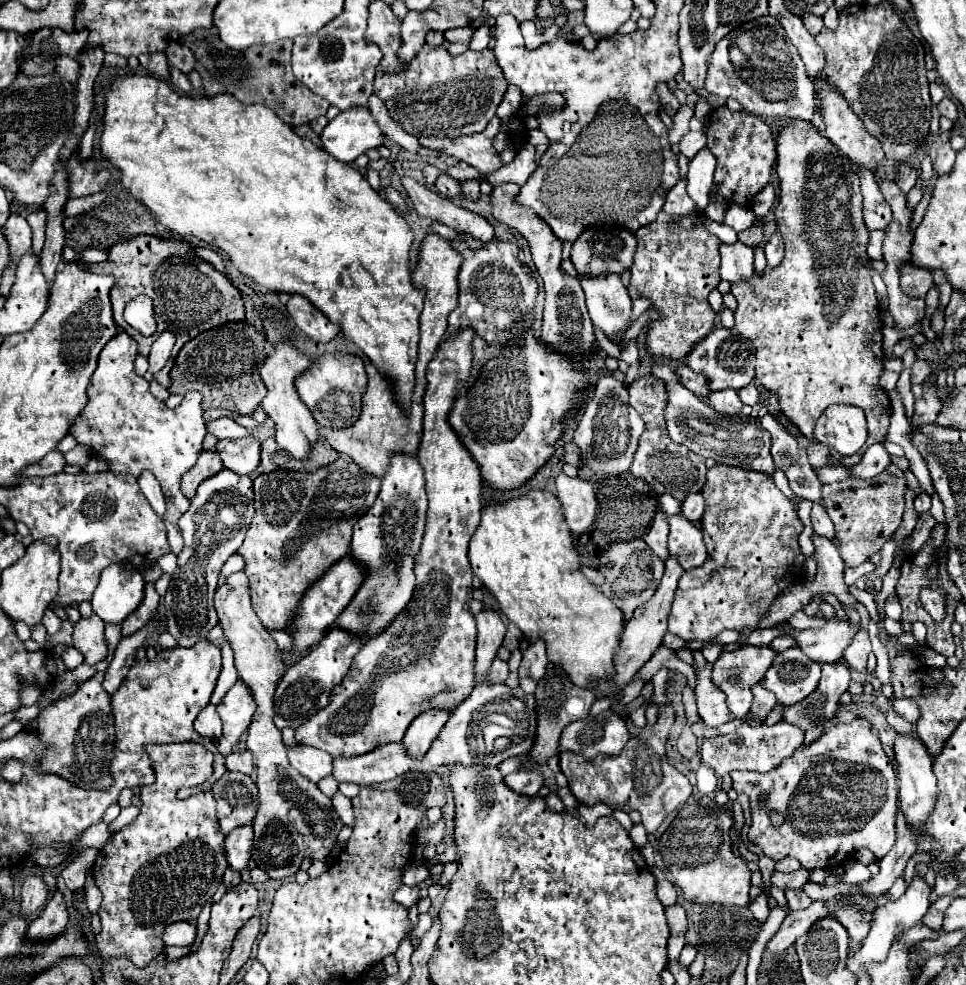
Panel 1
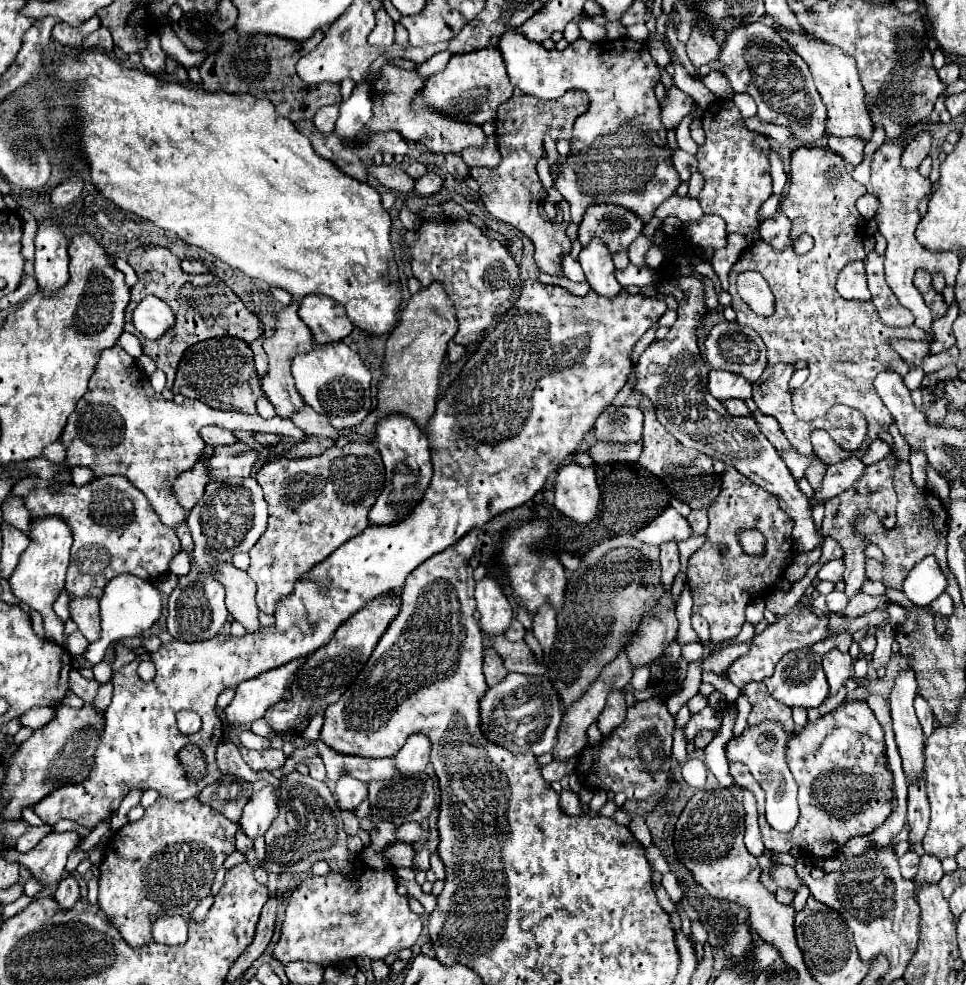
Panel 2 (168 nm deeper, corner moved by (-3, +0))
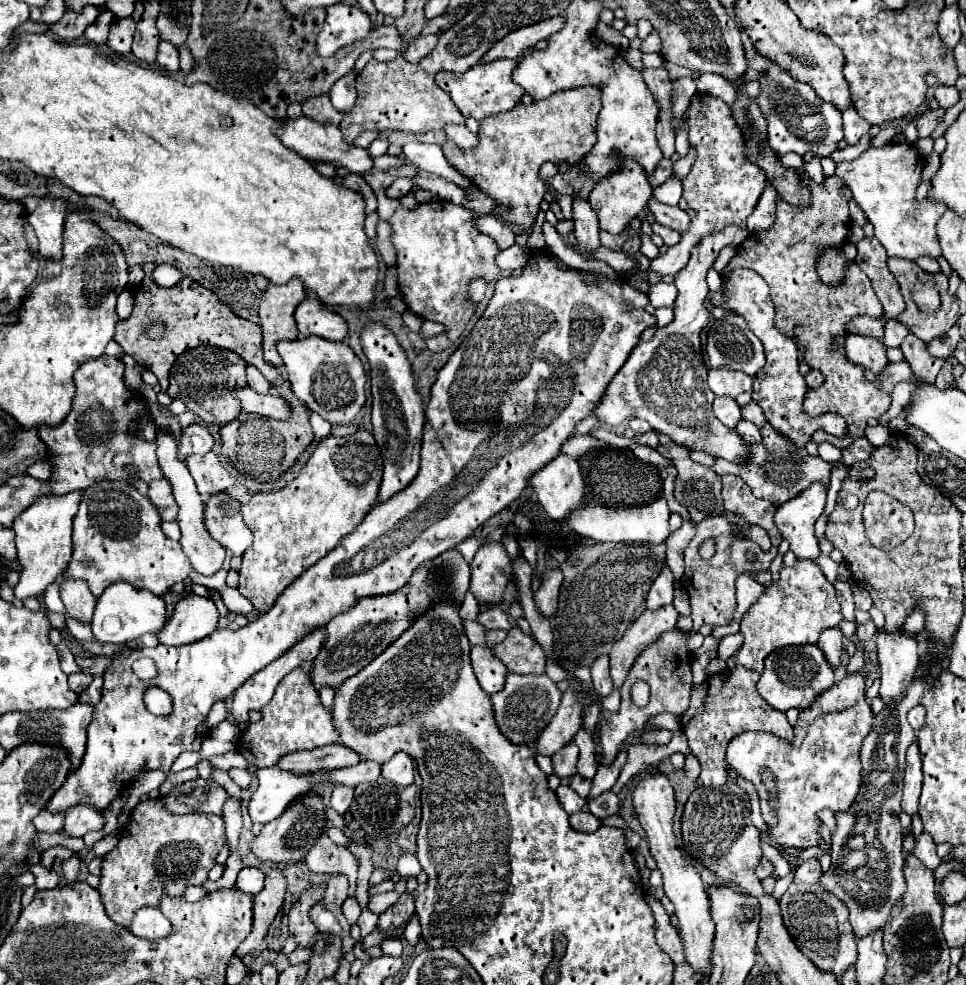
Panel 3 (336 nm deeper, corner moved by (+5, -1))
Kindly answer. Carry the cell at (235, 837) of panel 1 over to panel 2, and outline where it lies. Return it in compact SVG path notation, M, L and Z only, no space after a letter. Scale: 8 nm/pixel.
M268 785L250 798L249 804L243 808L239 826L245 836L255 840L257 836L263 836L267 832L275 816L277 816L277 802L273 786Z

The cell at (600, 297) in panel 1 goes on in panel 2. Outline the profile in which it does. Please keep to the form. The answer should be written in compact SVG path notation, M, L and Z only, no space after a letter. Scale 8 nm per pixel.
M593 240L587 248L583 248L579 254L579 264L583 266L591 290L599 296L613 298L623 290L621 284L617 284L613 258L603 242Z

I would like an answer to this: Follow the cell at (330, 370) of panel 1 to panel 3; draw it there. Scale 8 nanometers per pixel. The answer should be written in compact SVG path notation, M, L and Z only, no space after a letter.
M317 335L297 337L293 341L279 341L277 351L283 357L293 393L323 419L333 425L351 423L365 405L365 369L361 359L347 343L333 343Z

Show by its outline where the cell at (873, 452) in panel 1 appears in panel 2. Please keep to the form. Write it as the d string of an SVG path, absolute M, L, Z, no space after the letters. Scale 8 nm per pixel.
M855 456L837 462L833 466L827 466L825 480L821 488L815 492L815 498L811 502L825 502L827 498L845 492L851 484L855 484L863 476L863 472L865 472L865 464Z

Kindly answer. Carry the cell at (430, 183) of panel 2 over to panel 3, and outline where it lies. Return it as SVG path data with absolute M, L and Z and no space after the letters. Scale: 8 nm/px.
M401 177L401 179L395 179L395 181L387 187L385 195L387 195L389 199L399 199L401 195L407 195L407 193L411 193L411 191L413 191L413 181L407 179L407 177Z

